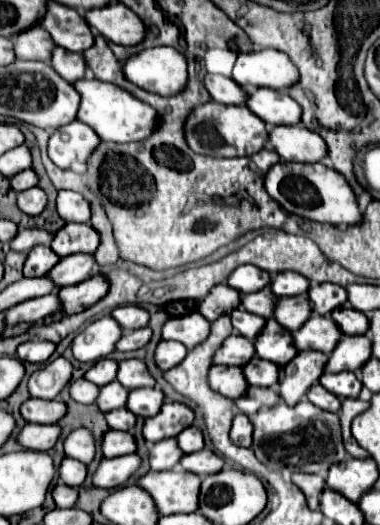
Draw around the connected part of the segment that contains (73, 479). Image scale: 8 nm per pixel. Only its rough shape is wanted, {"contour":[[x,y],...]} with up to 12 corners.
{"contour":[[64,458],[60,480],[78,488],[88,466],[74,458]]}

